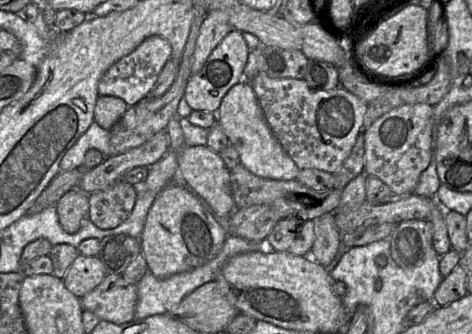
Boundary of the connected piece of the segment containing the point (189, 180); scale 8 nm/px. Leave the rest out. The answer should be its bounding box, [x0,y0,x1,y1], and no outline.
[166,116,235,217]

